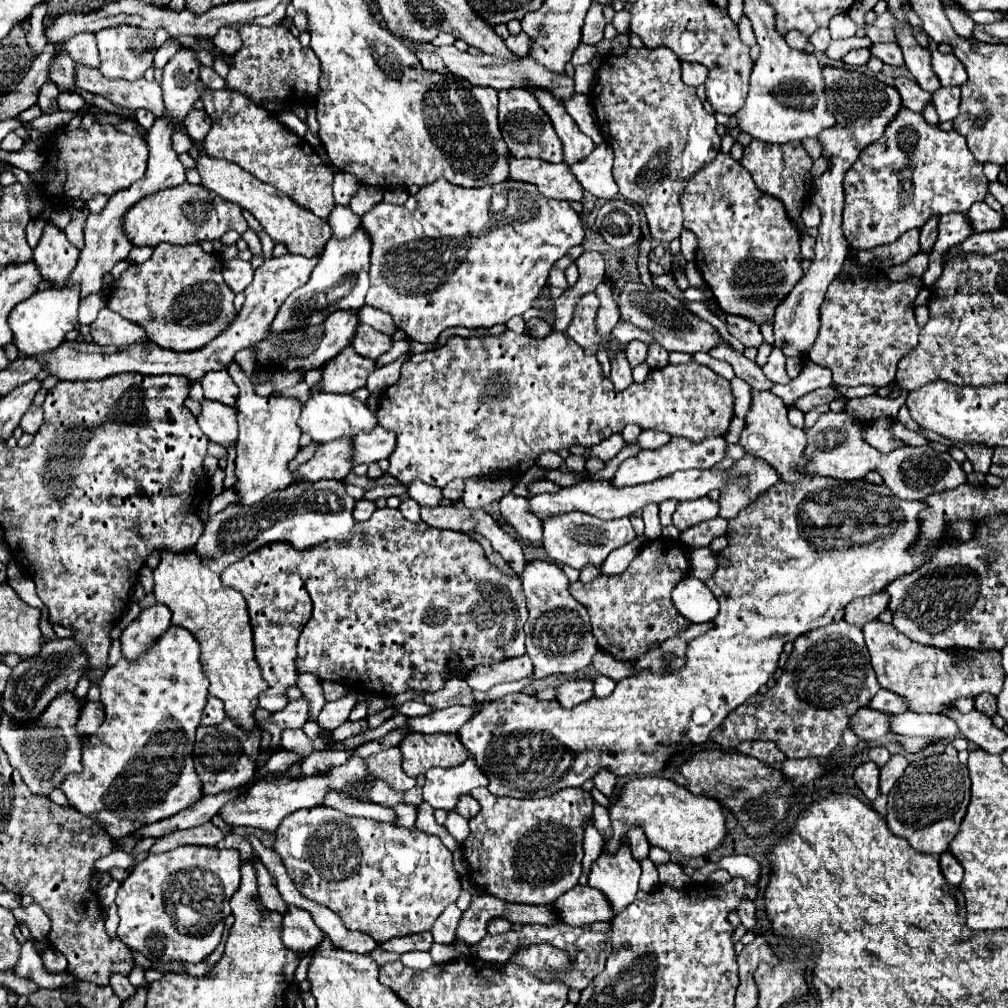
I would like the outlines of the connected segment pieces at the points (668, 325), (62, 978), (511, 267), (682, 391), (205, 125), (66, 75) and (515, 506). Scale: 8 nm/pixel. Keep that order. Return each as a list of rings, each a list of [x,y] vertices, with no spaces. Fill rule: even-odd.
[[[627,281],[627,287],[619,293],[617,307],[621,313],[621,321],[629,321],[635,327],[651,333],[653,339],[667,351],[685,351],[685,353],[705,351],[707,353],[709,347],[723,343],[723,337],[711,323],[707,323],[705,319],[697,317],[687,309],[677,307],[673,301],[673,295],[655,285],[647,287],[639,281]]]
[[[25,941],[23,947],[21,947],[21,957],[19,957],[19,963],[15,965],[15,973],[19,977],[33,977],[33,981],[41,987],[47,987],[47,989],[53,989],[53,987],[65,987],[69,983],[75,983],[77,977],[75,975],[69,975],[67,971],[65,973],[49,973],[43,965],[43,959],[39,957],[33,941]]]
[[[437,179],[435,183],[429,183],[429,185],[421,187],[415,195],[411,195],[405,205],[391,205],[391,203],[381,201],[379,205],[375,205],[369,213],[365,213],[361,217],[361,227],[371,237],[371,243],[373,243],[371,267],[369,267],[371,287],[367,293],[367,305],[389,313],[393,317],[397,329],[403,329],[411,341],[419,341],[419,343],[435,343],[439,333],[447,327],[471,327],[471,329],[473,327],[491,327],[495,323],[507,323],[513,315],[523,315],[527,309],[531,309],[531,301],[539,295],[541,287],[547,283],[553,263],[559,257],[563,257],[573,245],[579,245],[585,237],[579,215],[571,209],[571,205],[567,201],[547,199],[545,195],[541,195],[537,191],[535,185],[521,183],[521,181],[509,181],[509,179],[505,183],[497,183],[497,185],[489,185],[489,187],[471,187],[471,189],[457,187],[445,179]]]
[[[587,293],[579,299],[573,321],[565,331],[571,339],[555,329],[543,339],[529,333],[517,335],[513,331],[491,337],[451,335],[443,347],[413,355],[407,363],[403,363],[399,381],[387,387],[377,409],[379,425],[397,435],[397,447],[389,457],[391,465],[387,475],[395,477],[403,485],[411,485],[419,479],[441,489],[455,477],[517,477],[533,467],[545,451],[559,453],[573,445],[591,447],[611,433],[621,433],[629,423],[635,423],[641,429],[685,437],[693,443],[727,433],[733,419],[731,385],[705,365],[685,363],[653,369],[647,381],[631,383],[625,391],[615,391],[611,379],[603,375],[597,357],[585,355],[585,351],[597,353],[597,343],[601,341],[593,323],[597,309],[599,297],[595,293]]]
[[[203,109],[189,111],[189,115],[183,119],[183,125],[185,125],[187,135],[197,141],[203,141],[205,135],[211,131],[211,119]]]
[[[61,49],[55,61],[51,63],[49,77],[61,91],[75,89],[75,65],[73,65],[73,59],[69,59],[69,53],[65,49]]]
[[[505,495],[499,503],[501,519],[509,523],[515,533],[531,543],[541,543],[541,521],[535,515],[529,515],[529,497],[519,497],[519,495]]]

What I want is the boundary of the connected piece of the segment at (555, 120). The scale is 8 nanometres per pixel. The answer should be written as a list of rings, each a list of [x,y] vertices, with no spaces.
[[[525,87],[525,89],[535,95],[537,103],[541,103],[543,111],[549,115],[555,133],[563,143],[565,163],[571,165],[593,151],[595,147],[593,141],[585,133],[581,133],[581,129],[577,127],[577,123],[573,123],[573,119],[569,119],[569,113],[565,111],[563,103],[551,91],[533,91],[533,87]]]

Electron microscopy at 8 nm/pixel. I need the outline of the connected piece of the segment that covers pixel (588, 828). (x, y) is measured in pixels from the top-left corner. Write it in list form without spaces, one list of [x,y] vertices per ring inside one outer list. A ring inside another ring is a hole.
[[[593,823],[585,825],[585,857],[583,857],[583,875],[579,879],[579,883],[587,883],[587,875],[589,869],[593,865],[593,861],[601,855],[601,847],[603,847],[603,837],[597,831],[597,827]]]

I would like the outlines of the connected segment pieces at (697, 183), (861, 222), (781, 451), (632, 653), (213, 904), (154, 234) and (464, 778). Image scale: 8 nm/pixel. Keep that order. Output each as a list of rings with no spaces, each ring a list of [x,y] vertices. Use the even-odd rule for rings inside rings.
[[[719,153],[713,163],[707,163],[701,171],[697,171],[697,175],[689,179],[681,195],[681,207],[685,217],[683,227],[697,235],[699,253],[695,253],[695,263],[705,283],[711,287],[719,309],[731,315],[747,317],[757,325],[761,321],[773,321],[775,307],[803,275],[799,249],[801,233],[785,215],[785,205],[781,199],[773,199],[759,191],[749,171],[745,171],[739,161],[735,161],[731,155]]]
[[[903,107],[885,127],[885,135],[865,147],[845,175],[843,235],[853,249],[873,249],[893,243],[913,227],[923,227],[933,215],[967,213],[975,201],[983,199],[1005,217],[1003,206],[987,194],[987,183],[983,165],[973,159],[965,137],[943,131],[927,123],[921,113]]]
[[[753,391],[753,405],[745,421],[745,429],[739,437],[739,445],[745,449],[745,453],[763,457],[787,483],[811,477],[809,473],[805,473],[805,467],[809,465],[809,459],[805,455],[807,435],[803,429],[797,429],[787,421],[787,405],[781,399],[777,399],[777,395],[773,395],[771,391]]]
[[[675,539],[647,541],[629,563],[627,571],[619,575],[599,575],[589,583],[569,583],[569,593],[581,605],[587,607],[591,617],[593,635],[603,653],[609,653],[617,661],[633,663],[641,655],[649,653],[653,643],[663,643],[669,637],[683,635],[691,621],[677,613],[671,591],[689,575],[689,547]]]
[[[181,845],[161,855],[149,855],[117,891],[115,903],[121,917],[117,937],[149,961],[203,961],[221,941],[223,921],[231,913],[229,899],[241,881],[239,867],[239,851],[207,845]],[[181,905],[185,911],[179,911]],[[191,905],[193,919],[183,915]]]
[[[181,183],[173,189],[159,191],[141,199],[131,211],[125,215],[125,231],[133,245],[149,245],[155,247],[159,243],[173,243],[173,245],[187,245],[197,243],[201,239],[219,239],[229,229],[243,233],[243,209],[235,203],[227,203],[219,195],[209,195],[203,185]],[[207,197],[207,199],[195,199]]]
[[[469,757],[459,767],[433,767],[425,773],[427,783],[423,785],[423,799],[433,809],[445,809],[451,811],[457,805],[457,799],[465,793],[471,793],[477,787],[487,787],[489,779],[487,775],[473,763],[473,757]]]

